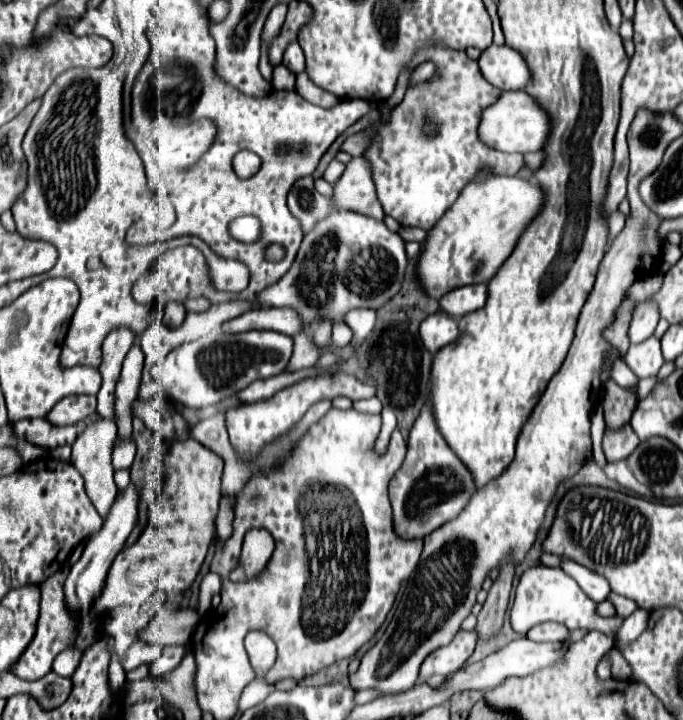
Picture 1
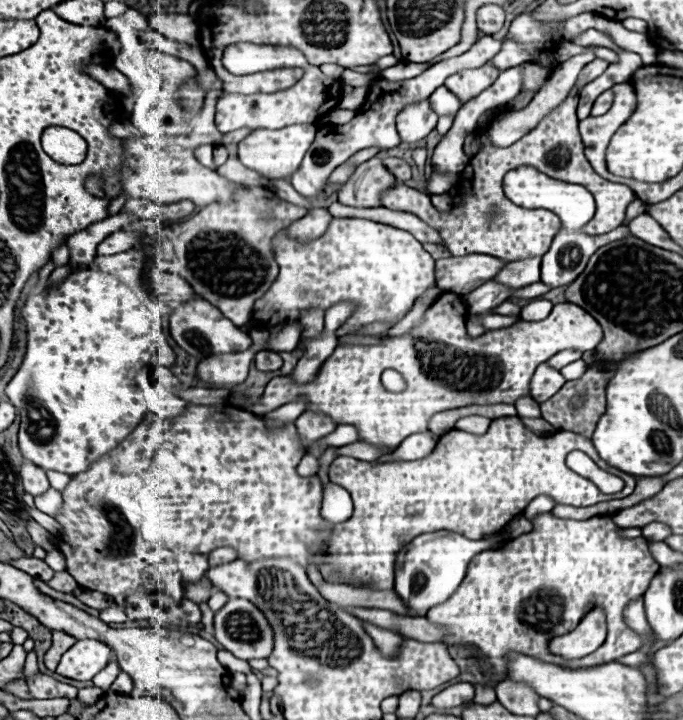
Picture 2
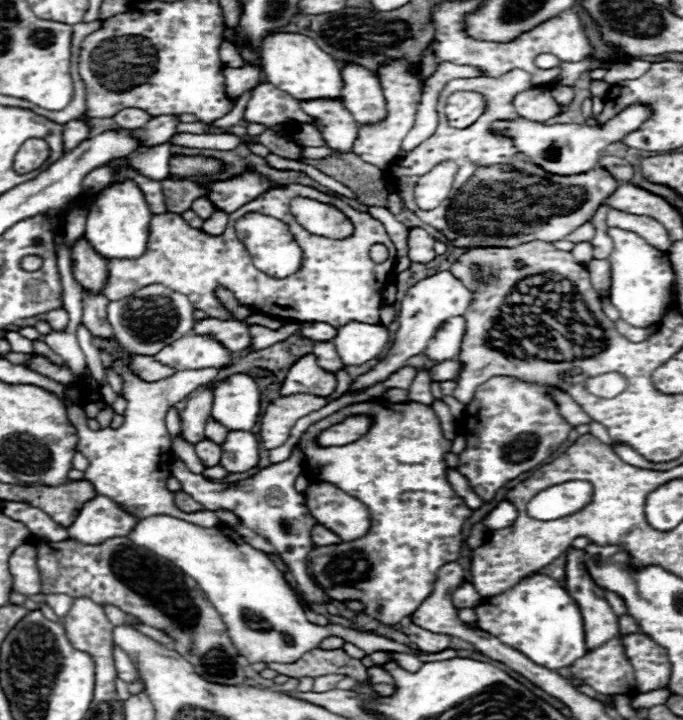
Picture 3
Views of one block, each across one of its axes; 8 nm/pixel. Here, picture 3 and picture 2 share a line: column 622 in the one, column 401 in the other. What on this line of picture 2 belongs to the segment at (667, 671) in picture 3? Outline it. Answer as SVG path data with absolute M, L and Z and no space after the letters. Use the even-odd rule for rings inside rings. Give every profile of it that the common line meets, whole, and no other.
M364 624L366 632L372 636L374 644L380 648L380 652L384 656L396 656L404 638L398 634L398 632L390 632L390 630L382 630L378 626L372 626L372 624Z

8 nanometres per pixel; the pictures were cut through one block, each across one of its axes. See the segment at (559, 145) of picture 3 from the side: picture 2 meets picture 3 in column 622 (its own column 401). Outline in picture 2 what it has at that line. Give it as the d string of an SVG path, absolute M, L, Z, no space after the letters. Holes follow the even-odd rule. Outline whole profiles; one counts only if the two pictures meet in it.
M420 100L416 104L410 104L398 114L396 118L398 134L402 142L418 142L436 128L436 120L438 116L436 112L432 112L432 106L428 104L428 100Z

